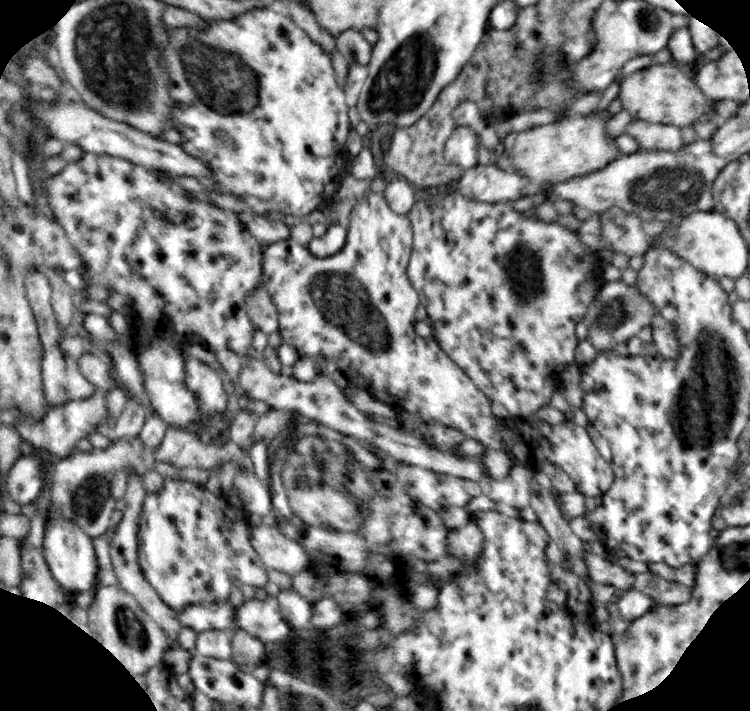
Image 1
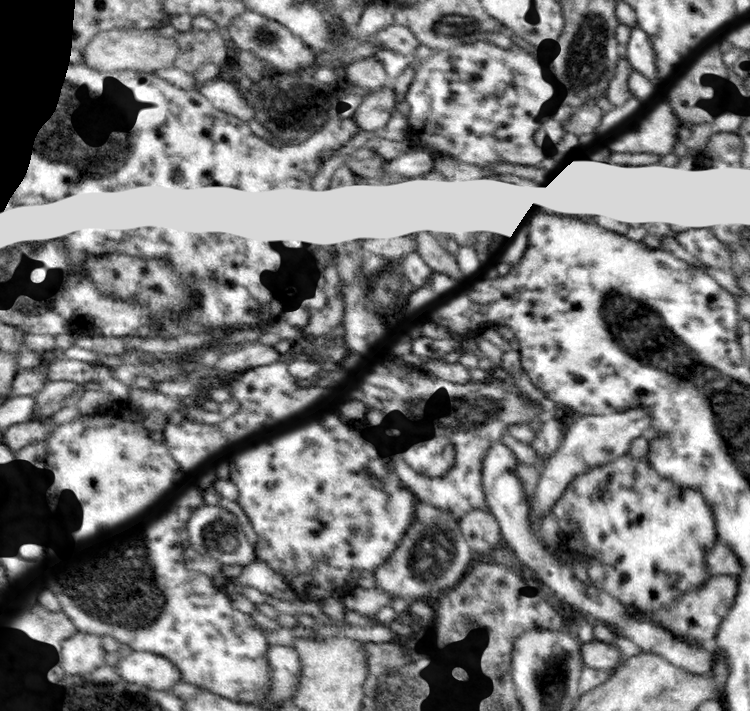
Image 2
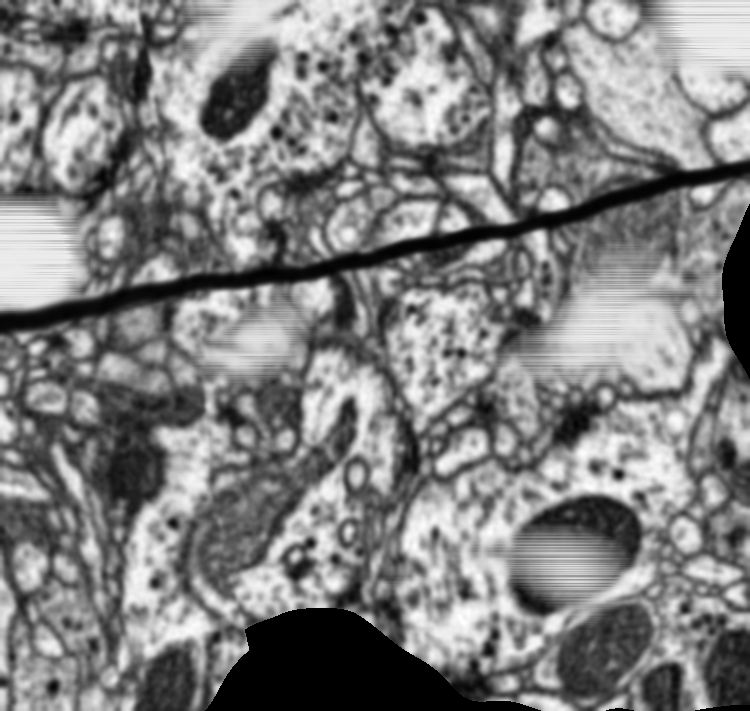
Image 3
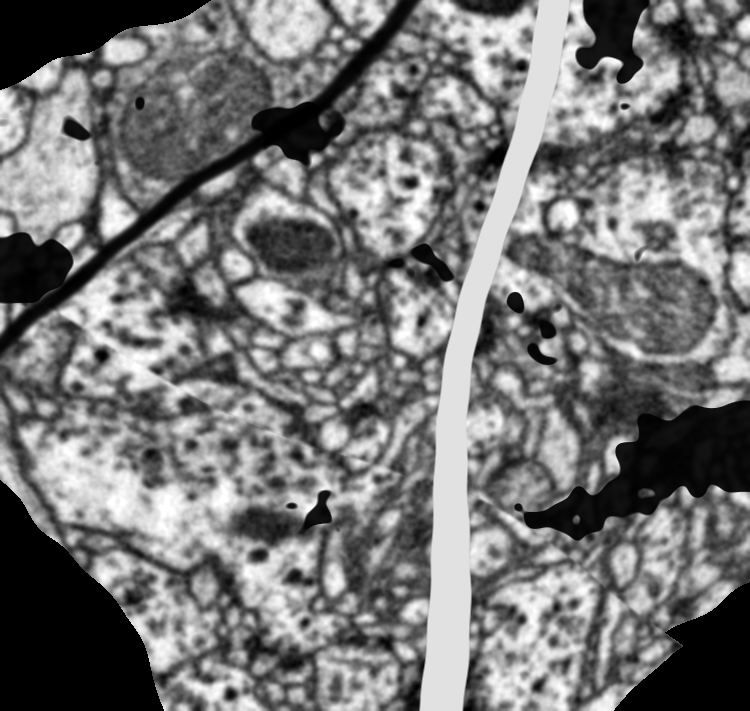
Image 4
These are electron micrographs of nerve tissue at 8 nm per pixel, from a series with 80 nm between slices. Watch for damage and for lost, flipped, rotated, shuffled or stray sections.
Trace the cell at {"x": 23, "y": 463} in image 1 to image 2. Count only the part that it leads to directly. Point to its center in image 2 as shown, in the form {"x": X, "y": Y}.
{"x": 641, "y": 58}

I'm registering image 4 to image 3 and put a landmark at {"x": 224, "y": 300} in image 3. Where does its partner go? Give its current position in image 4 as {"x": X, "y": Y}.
{"x": 490, "y": 413}

